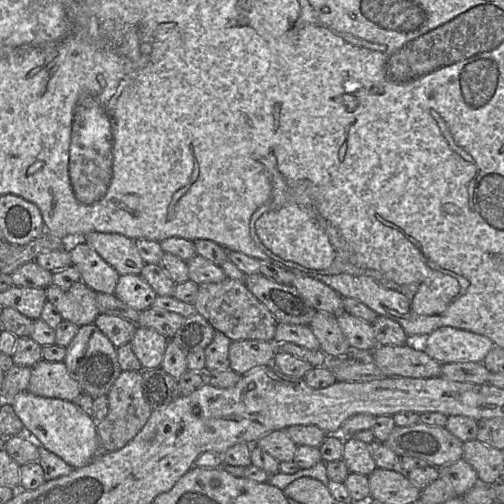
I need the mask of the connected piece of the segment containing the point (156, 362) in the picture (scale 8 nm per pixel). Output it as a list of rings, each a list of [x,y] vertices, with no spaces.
[[[138,326],[129,343],[142,368],[148,370],[161,366],[169,340],[153,328]]]

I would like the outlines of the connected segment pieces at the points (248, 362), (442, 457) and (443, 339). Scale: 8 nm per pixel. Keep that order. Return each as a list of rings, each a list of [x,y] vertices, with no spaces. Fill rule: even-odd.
[[[237,340],[229,347],[230,369],[239,375],[244,375],[260,366],[273,362],[278,345],[273,341]]]
[[[416,423],[395,426],[385,442],[398,456],[411,456],[442,468],[463,458],[463,442],[445,427]]]
[[[442,326],[421,340],[424,351],[441,364],[482,363],[494,343],[487,336],[452,326]]]

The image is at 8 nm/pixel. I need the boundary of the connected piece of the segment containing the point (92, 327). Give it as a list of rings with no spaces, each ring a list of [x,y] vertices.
[[[94,323],[79,326],[75,337],[66,347],[64,363],[70,375],[78,382],[82,393],[93,398],[107,395],[122,372],[117,348]]]

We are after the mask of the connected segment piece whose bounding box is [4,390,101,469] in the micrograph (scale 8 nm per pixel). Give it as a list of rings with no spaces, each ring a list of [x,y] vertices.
[[[26,390],[4,402],[12,405],[25,431],[33,434],[47,450],[74,469],[88,465],[101,452],[96,420],[84,413],[73,401],[37,396]]]

